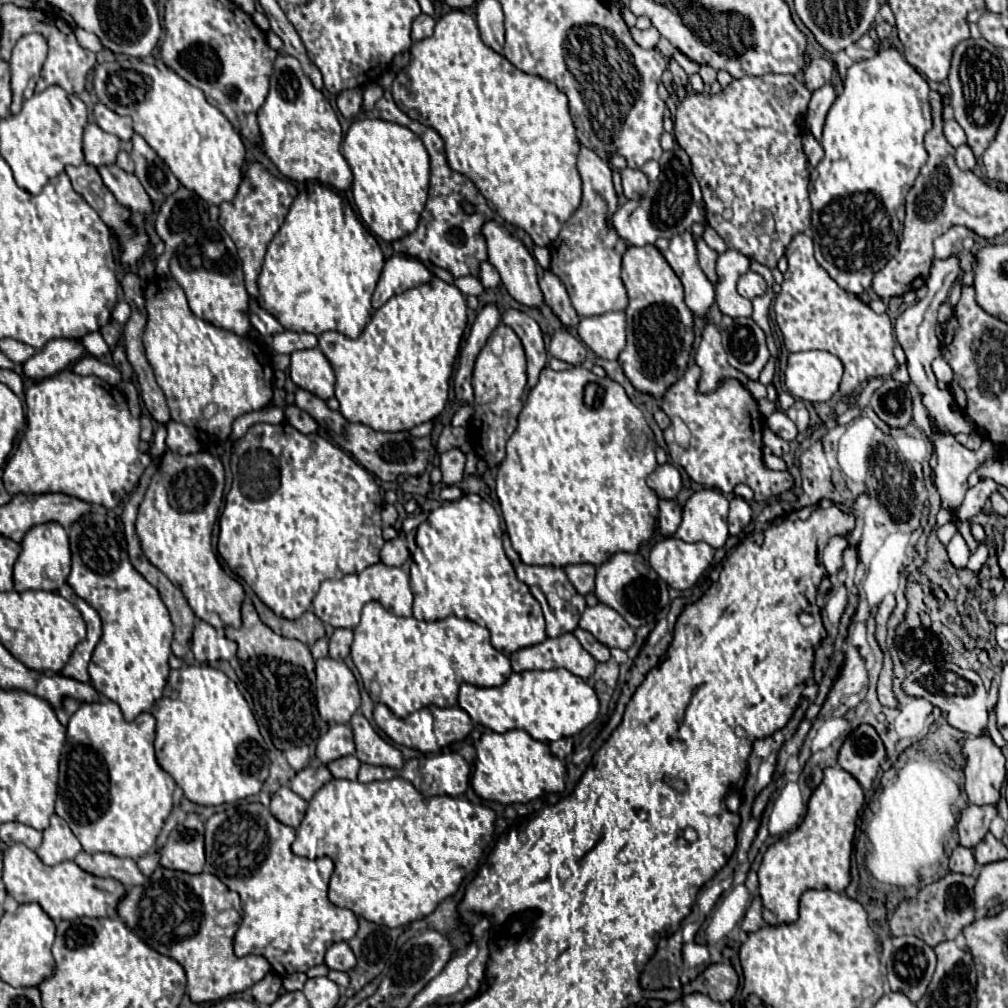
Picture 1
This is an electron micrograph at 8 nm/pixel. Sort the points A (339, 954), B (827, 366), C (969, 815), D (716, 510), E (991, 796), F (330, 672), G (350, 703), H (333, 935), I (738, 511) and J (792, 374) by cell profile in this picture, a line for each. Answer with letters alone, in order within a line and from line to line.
A
B J
C
D
E
F G
H
I

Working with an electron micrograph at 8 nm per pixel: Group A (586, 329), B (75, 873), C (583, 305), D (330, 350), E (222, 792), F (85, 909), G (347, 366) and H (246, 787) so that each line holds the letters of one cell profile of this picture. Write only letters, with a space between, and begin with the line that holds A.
A
B F
C
D G
E H

